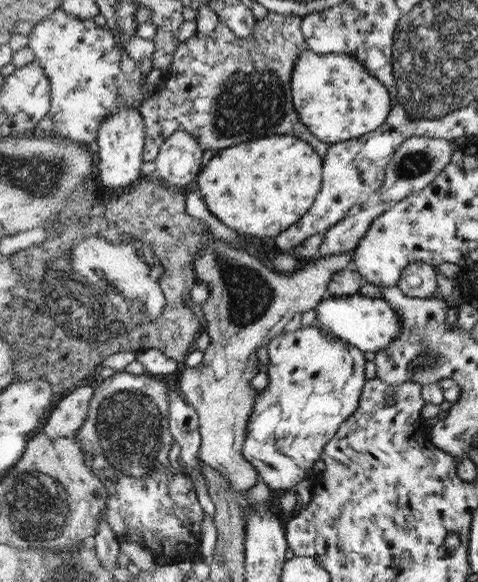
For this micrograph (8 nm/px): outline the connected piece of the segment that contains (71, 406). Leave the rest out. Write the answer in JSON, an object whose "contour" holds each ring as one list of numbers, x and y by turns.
{"contour":[[85,386,65,396,52,411,43,432,51,439,77,436,89,419,95,394,95,388]]}

